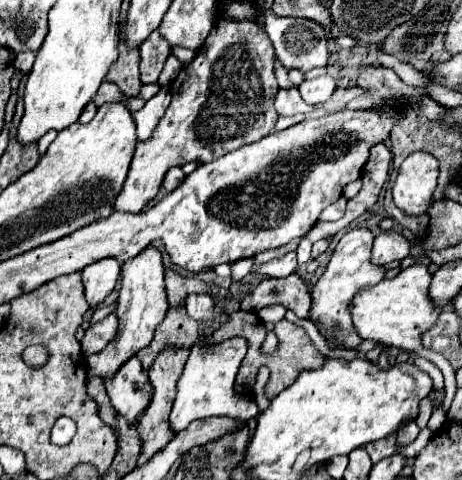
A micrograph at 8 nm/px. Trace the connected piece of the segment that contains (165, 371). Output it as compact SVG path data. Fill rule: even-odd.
M164 350L164 354L160 354L160 358L156 358L156 362L152 364L150 382L154 386L154 394L152 394L150 406L144 410L144 414L140 416L140 422L138 422L140 436L142 436L142 442L144 442L144 450L138 458L138 464L144 464L146 460L150 460L158 450L162 450L174 438L174 434L170 430L168 416L170 416L170 410L172 410L174 394L176 394L176 380L182 374L186 358L188 358L188 350Z

